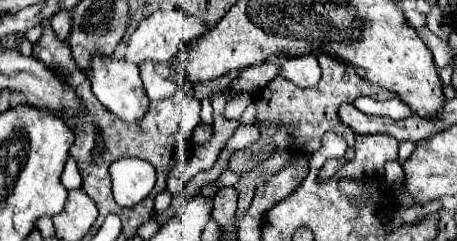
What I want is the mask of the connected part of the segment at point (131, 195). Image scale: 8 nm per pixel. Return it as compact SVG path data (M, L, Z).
M123 158L111 166L113 196L119 206L135 206L155 184L155 170L139 158Z

